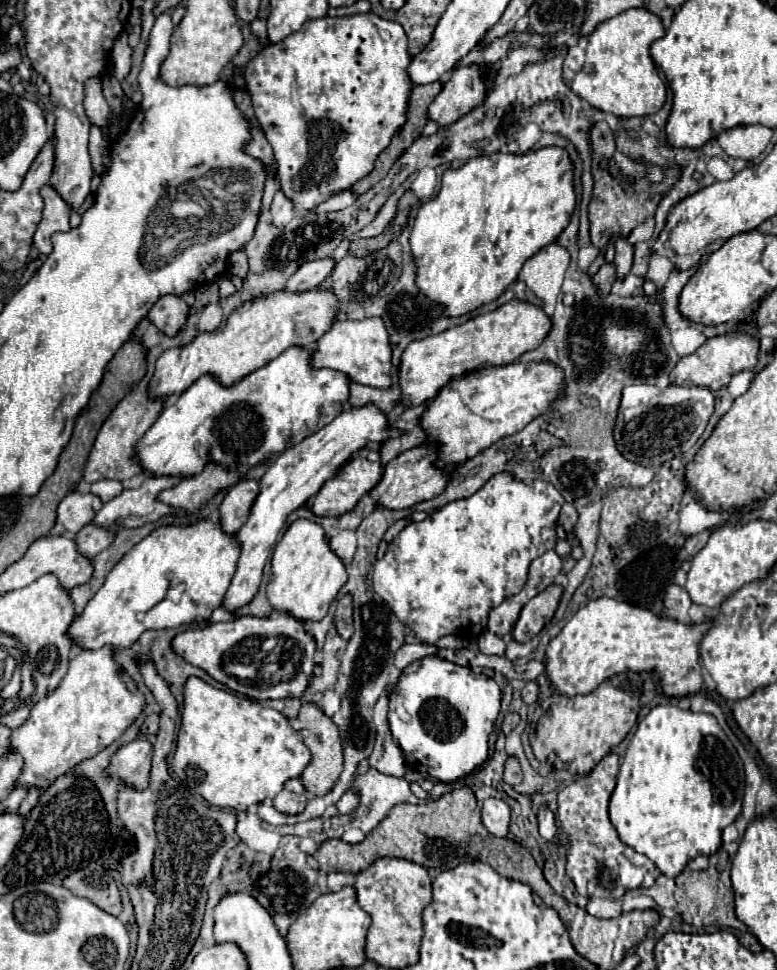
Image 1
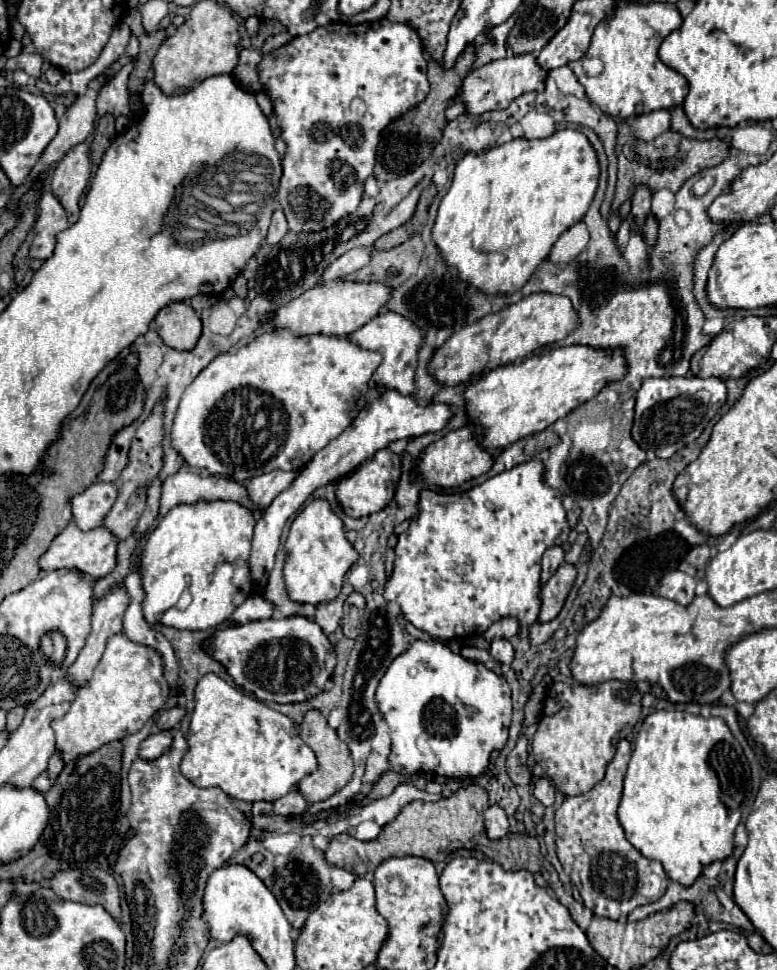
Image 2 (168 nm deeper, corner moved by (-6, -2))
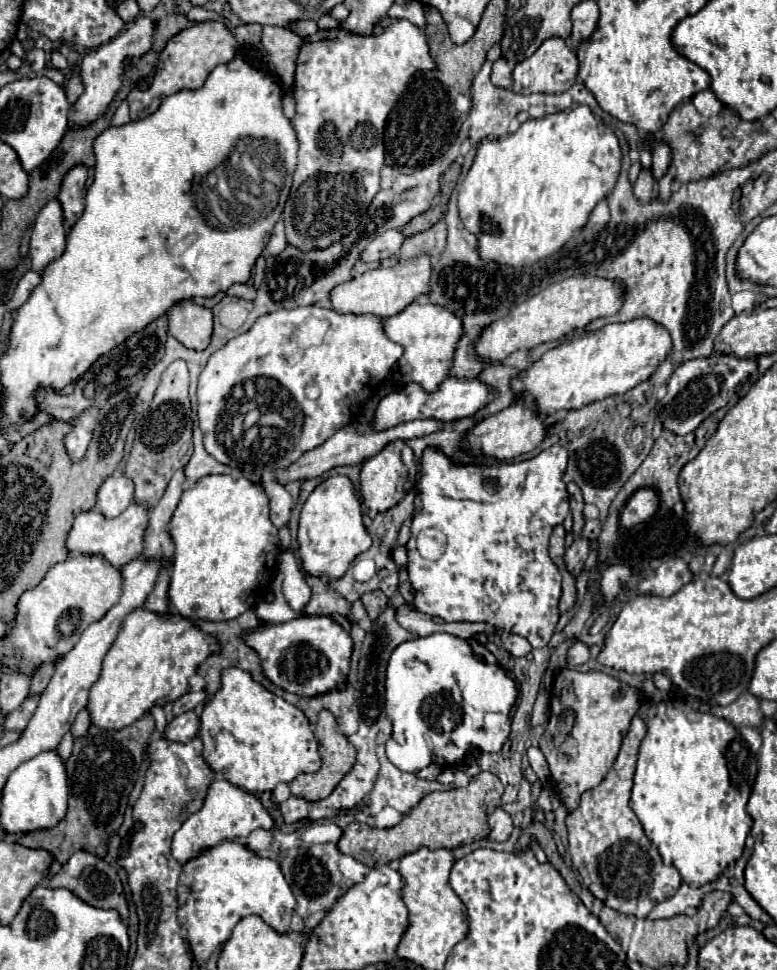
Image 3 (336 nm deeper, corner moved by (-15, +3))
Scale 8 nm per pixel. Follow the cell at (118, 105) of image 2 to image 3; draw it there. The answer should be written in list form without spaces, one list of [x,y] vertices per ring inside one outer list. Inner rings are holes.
[[[208,20],[208,22],[196,22],[194,26],[182,30],[180,34],[176,34],[166,48],[159,55],[159,62],[156,66],[156,76],[148,90],[132,89],[128,94],[126,102],[130,106],[130,116],[132,120],[142,120],[150,114],[154,114],[160,106],[160,102],[170,96],[176,94],[180,90],[196,90],[200,88],[208,74],[220,66],[220,64],[228,64],[230,60],[234,60],[234,56],[240,52],[240,44],[234,38],[234,34],[226,28],[224,22],[218,20]]]

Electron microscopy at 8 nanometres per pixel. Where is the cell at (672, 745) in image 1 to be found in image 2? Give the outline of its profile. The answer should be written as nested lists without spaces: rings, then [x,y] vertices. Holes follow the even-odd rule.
[[[655,711],[655,713],[651,713],[651,715],[645,717],[645,721],[641,725],[641,731],[639,731],[639,735],[635,739],[633,755],[631,755],[631,761],[629,761],[629,767],[627,767],[627,773],[625,773],[625,789],[623,789],[623,799],[621,799],[621,805],[619,805],[619,821],[621,821],[621,825],[623,825],[625,833],[627,833],[629,843],[641,855],[645,855],[647,859],[659,861],[665,867],[665,873],[669,875],[671,881],[689,887],[701,875],[703,867],[707,867],[713,861],[725,861],[727,857],[731,857],[731,853],[733,853],[735,827],[739,825],[739,821],[743,817],[743,811],[745,811],[749,793],[751,793],[751,771],[749,771],[749,763],[747,763],[747,759],[743,755],[741,745],[737,743],[737,739],[733,737],[733,733],[729,731],[729,727],[727,727],[727,723],[723,719],[719,719],[719,717],[705,719],[701,715],[691,715],[687,711]]]

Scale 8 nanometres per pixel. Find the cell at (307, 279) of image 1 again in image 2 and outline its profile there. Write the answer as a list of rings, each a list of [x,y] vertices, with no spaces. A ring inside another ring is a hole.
[[[355,247],[351,251],[347,251],[333,265],[329,265],[329,269],[323,273],[323,281],[343,279],[347,275],[353,275],[355,271],[359,271],[361,267],[365,267],[369,263],[371,253],[373,253],[373,247]]]

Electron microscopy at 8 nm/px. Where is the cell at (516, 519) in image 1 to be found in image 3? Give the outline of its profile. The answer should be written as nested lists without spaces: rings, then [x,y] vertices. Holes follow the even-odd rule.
[[[554,444],[546,450],[542,450],[538,456],[524,460],[524,462],[514,462],[514,464],[494,464],[494,466],[456,466],[452,464],[440,450],[434,448],[426,448],[422,454],[422,462],[420,462],[420,478],[418,478],[418,496],[416,496],[416,514],[414,514],[414,522],[412,522],[412,536],[406,544],[408,548],[408,576],[410,576],[410,584],[414,590],[414,606],[418,612],[428,614],[428,616],[438,616],[446,622],[488,622],[496,628],[504,628],[506,632],[514,632],[524,636],[532,648],[544,648],[556,628],[558,622],[558,600],[562,594],[560,588],[560,572],[554,566],[554,562],[548,556],[548,538],[554,530],[554,526],[562,524],[564,518],[568,516],[568,492],[566,492],[566,484],[562,482],[562,474],[566,470],[566,462],[568,462],[568,452],[560,446]],[[426,528],[436,528],[446,536],[446,550],[438,560],[426,560],[418,554],[416,550],[416,536],[426,530]]]

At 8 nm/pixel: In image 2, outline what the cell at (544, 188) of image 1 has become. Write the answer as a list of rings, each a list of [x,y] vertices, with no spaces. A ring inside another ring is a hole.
[[[561,129],[561,131],[555,131],[553,135],[549,135],[547,139],[525,139],[525,137],[519,137],[519,139],[513,139],[509,143],[503,143],[499,147],[491,147],[487,151],[481,153],[467,153],[455,167],[455,177],[453,177],[453,183],[451,183],[451,189],[447,191],[447,195],[441,199],[441,205],[439,205],[439,211],[437,211],[437,221],[435,221],[435,227],[433,227],[433,241],[435,245],[441,249],[441,253],[445,255],[447,263],[449,265],[455,265],[457,271],[459,271],[459,277],[467,283],[471,283],[473,287],[485,291],[485,293],[513,293],[517,289],[521,289],[527,279],[533,275],[533,271],[537,269],[537,265],[549,257],[551,253],[551,247],[555,245],[555,241],[559,239],[559,235],[563,231],[567,231],[567,227],[575,225],[577,221],[583,219],[583,215],[587,213],[593,197],[595,197],[595,191],[597,191],[597,183],[599,183],[599,161],[597,161],[597,153],[593,149],[593,145],[589,143],[589,139],[581,133],[581,131],[575,131],[575,129]]]

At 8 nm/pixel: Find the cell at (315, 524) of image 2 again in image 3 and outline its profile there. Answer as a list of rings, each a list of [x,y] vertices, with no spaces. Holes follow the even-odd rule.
[[[332,476],[324,480],[308,496],[300,512],[298,546],[302,568],[306,570],[306,574],[326,576],[330,580],[340,580],[346,574],[352,560],[372,546],[372,538],[368,536],[362,524],[360,502],[354,496],[354,488],[346,476]]]

